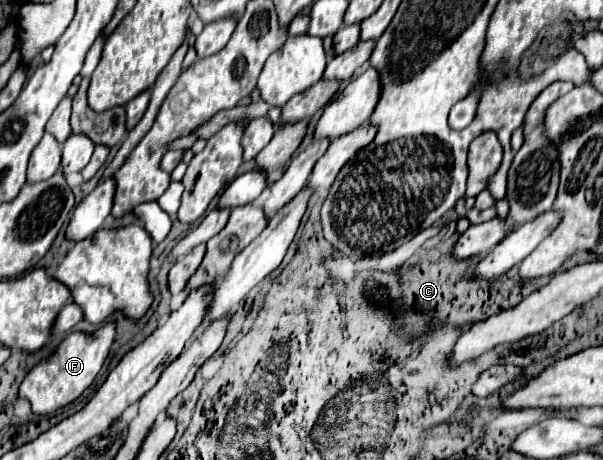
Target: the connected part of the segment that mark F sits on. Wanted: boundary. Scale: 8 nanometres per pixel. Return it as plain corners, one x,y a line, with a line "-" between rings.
106,321
98,333
88,335
88,333
70,333
60,347
56,349
56,353
48,359
38,363
22,381
20,385
20,397
30,401
32,413
36,415
48,415
60,407
66,407
68,403
72,403
74,399
78,399
96,379
96,375
100,373
108,353
110,353
110,345
114,341
116,335
116,327
112,321

